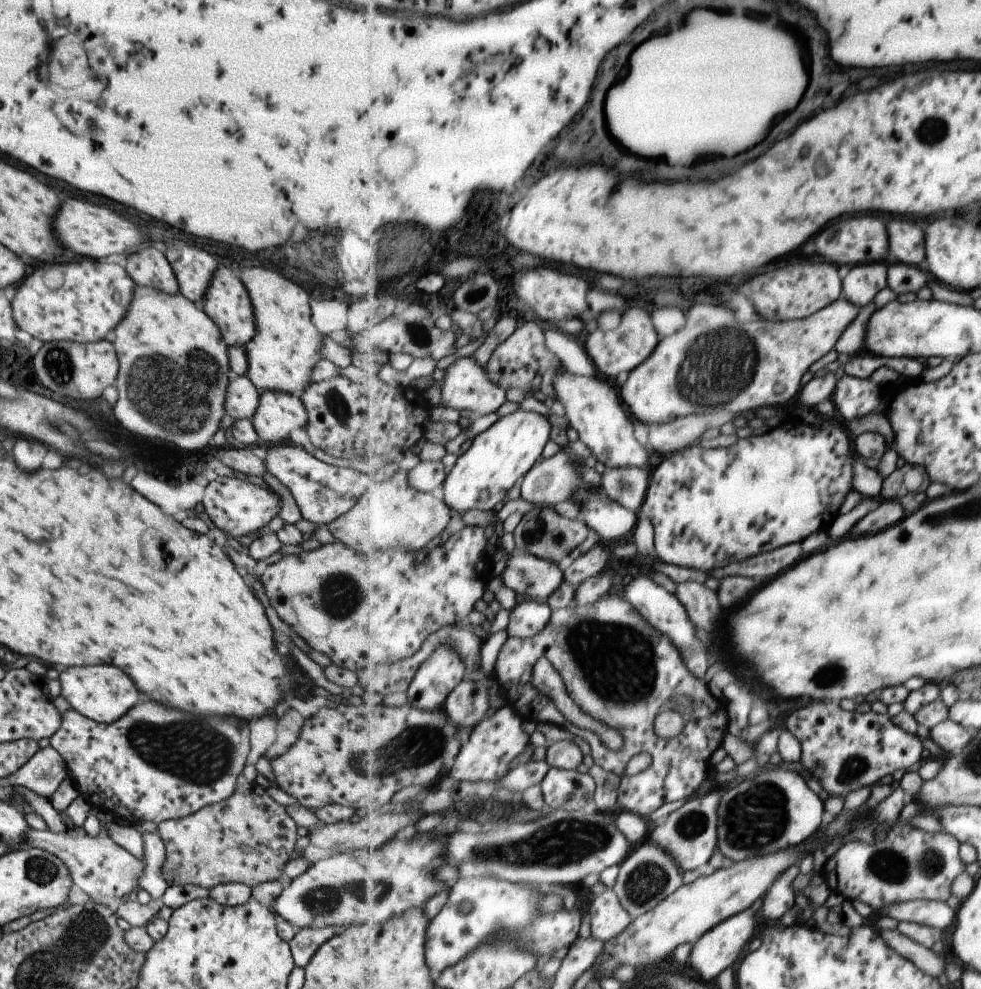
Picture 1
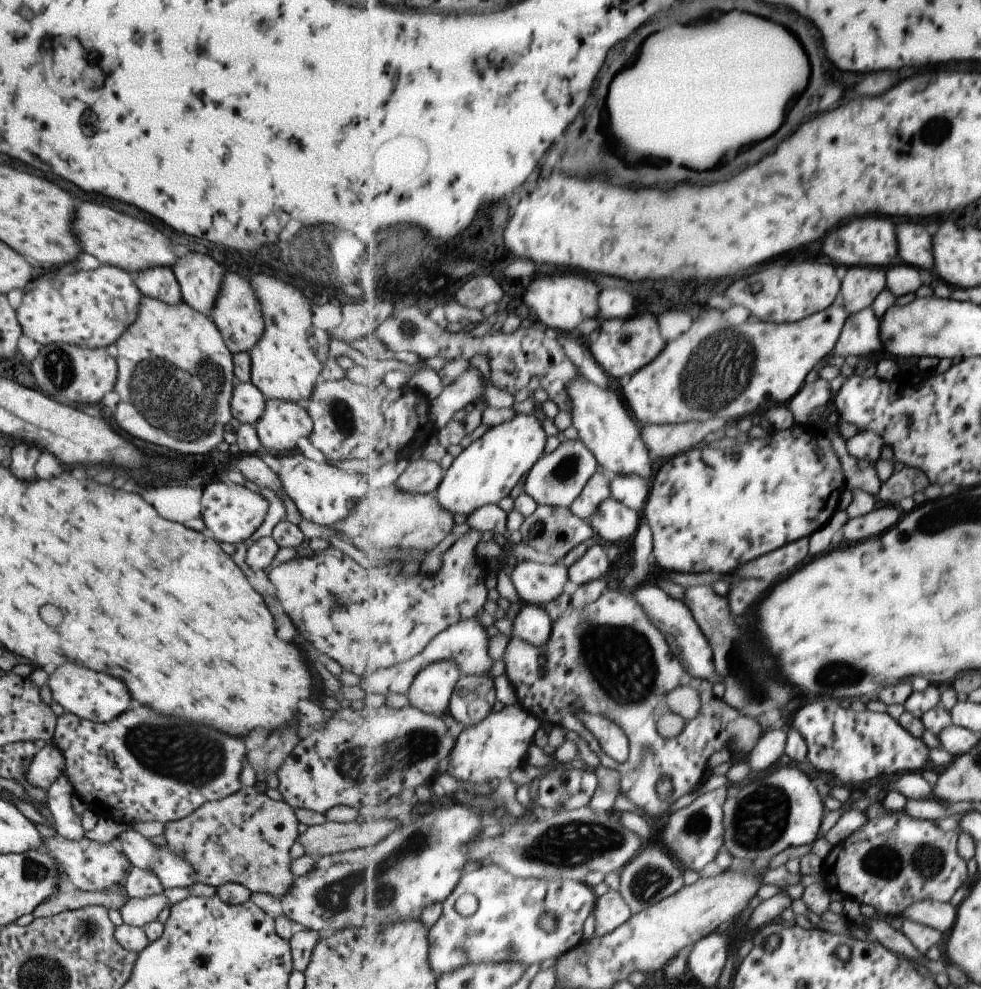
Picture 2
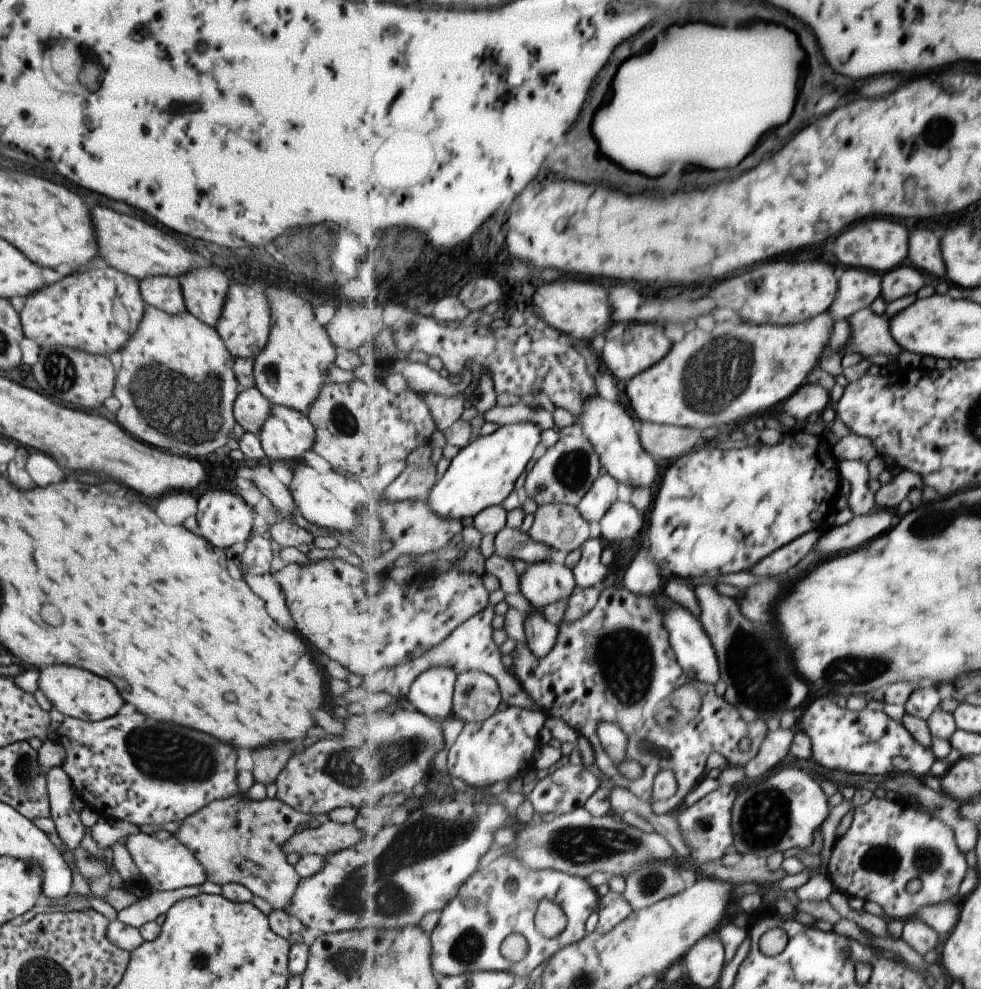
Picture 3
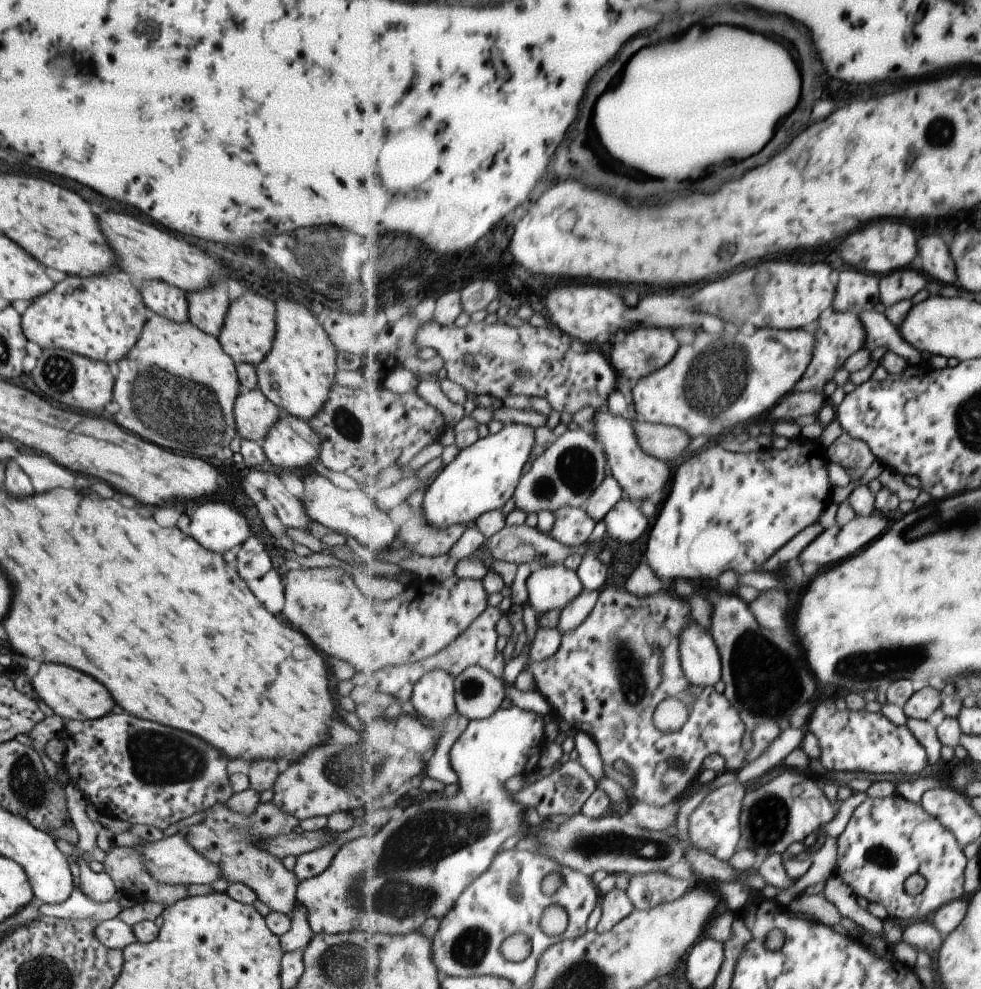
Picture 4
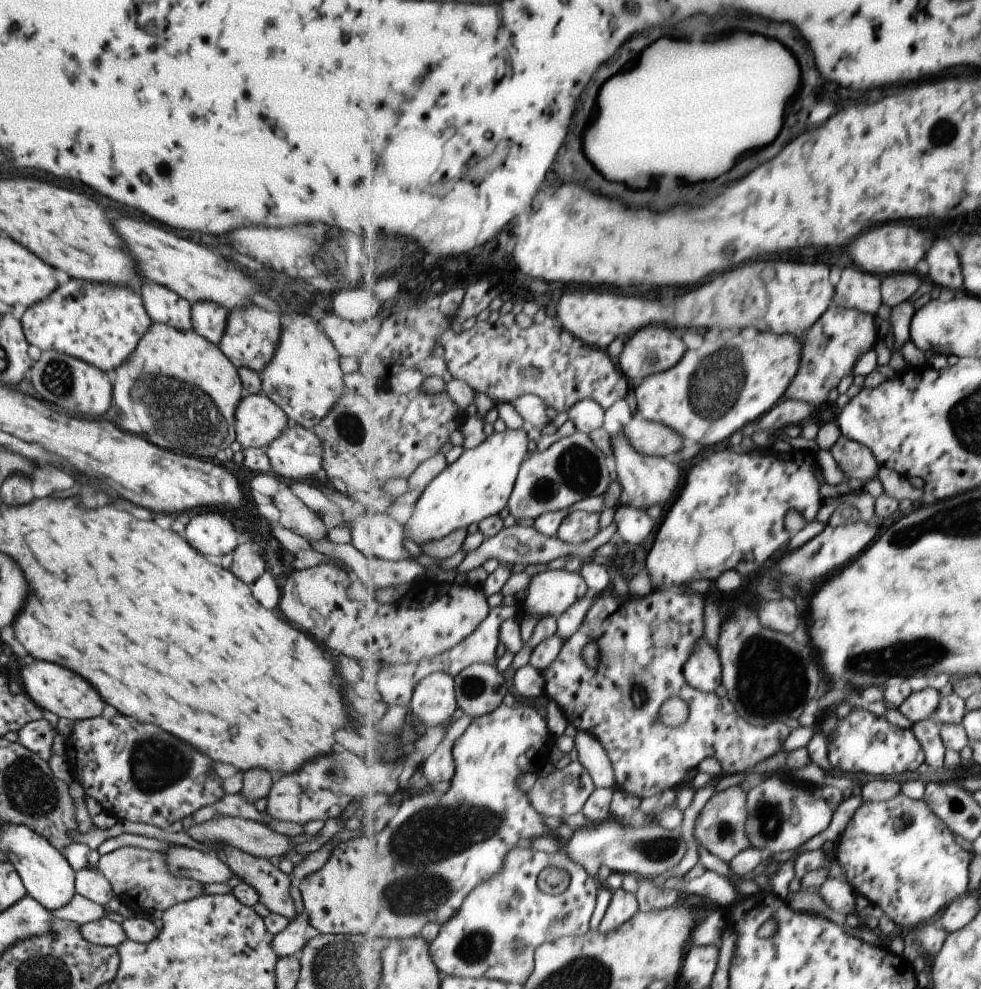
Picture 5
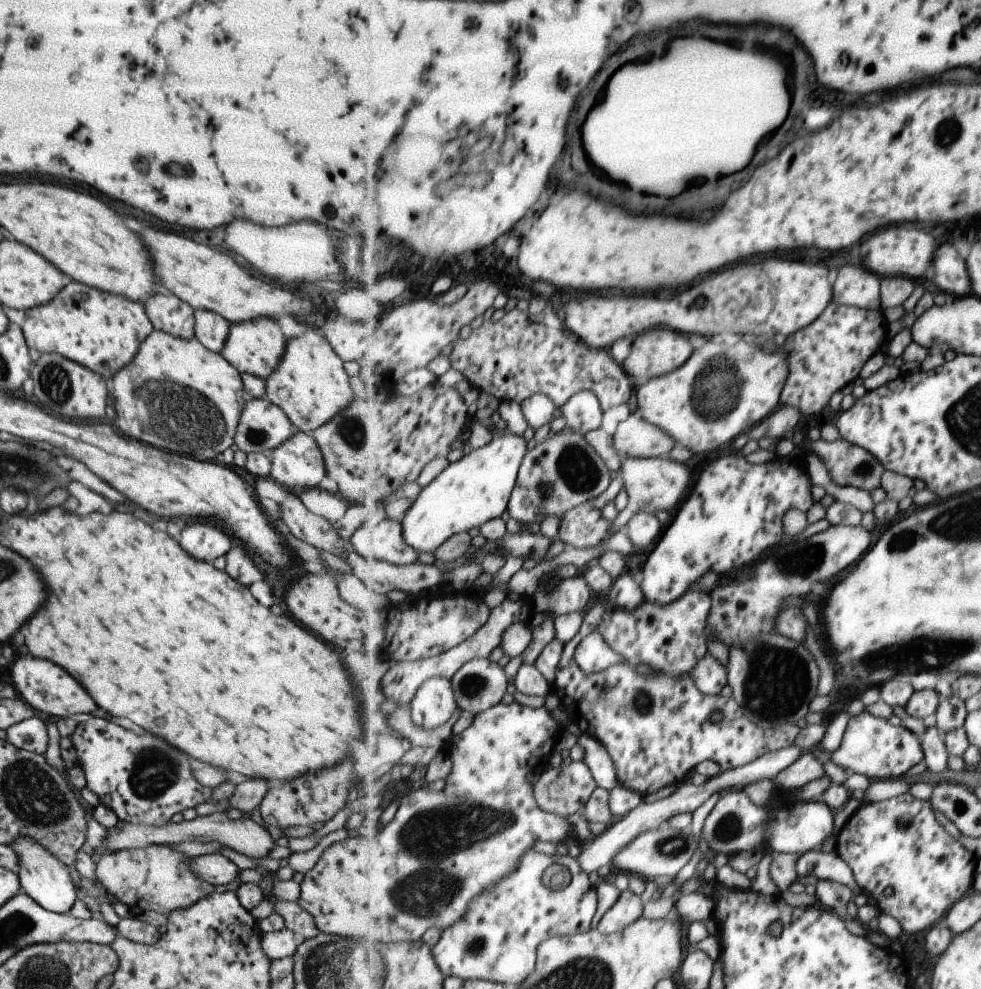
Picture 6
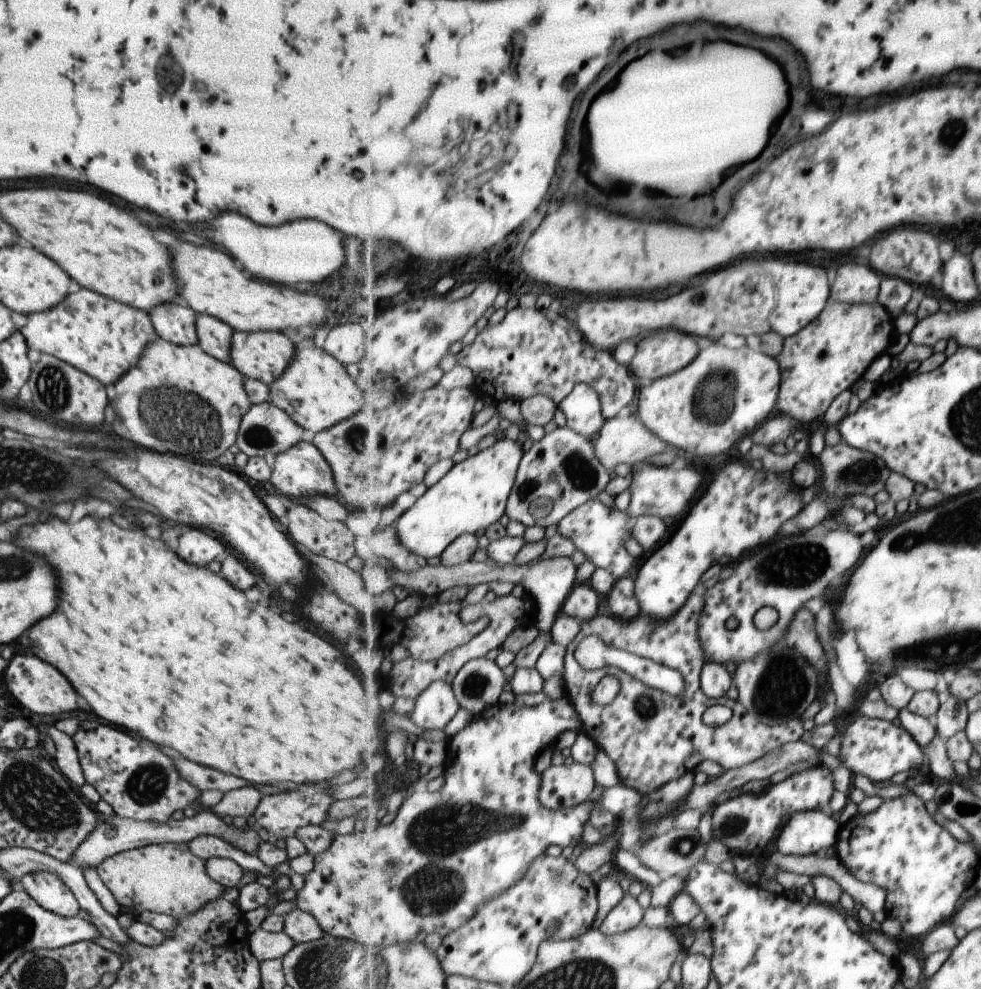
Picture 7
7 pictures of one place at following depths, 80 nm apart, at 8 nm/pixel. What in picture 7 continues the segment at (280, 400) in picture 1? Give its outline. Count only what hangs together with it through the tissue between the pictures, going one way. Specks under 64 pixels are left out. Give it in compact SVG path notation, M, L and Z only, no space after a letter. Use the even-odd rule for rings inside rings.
M303 441L297 442L297 446L293 446L293 448L280 452L275 456L275 464L273 464L269 482L278 494L302 504L304 500L316 496L338 497L329 464L317 451L317 448L314 448L311 443Z

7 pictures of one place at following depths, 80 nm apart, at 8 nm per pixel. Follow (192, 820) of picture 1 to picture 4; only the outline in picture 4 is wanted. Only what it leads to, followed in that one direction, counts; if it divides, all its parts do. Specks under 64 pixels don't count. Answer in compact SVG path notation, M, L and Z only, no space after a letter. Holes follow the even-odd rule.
M271 801L258 803L251 814L231 812L229 808L225 808L224 803L215 804L204 812L203 820L190 826L185 836L186 844L199 856L203 856L205 860L213 862L219 868L222 881L247 886L269 911L283 915L292 912L298 881L293 870L283 869L281 862L273 858L273 854L269 854L263 846L265 840L269 840L269 836L287 835L293 832L293 828L299 826L299 821L293 816L283 814L281 808L277 808Z

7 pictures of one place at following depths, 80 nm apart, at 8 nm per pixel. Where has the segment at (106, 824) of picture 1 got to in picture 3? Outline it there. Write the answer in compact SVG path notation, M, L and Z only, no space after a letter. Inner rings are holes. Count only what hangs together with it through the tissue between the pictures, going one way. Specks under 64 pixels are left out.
M137 832L127 837L125 848L151 890L173 891L187 886L201 886L207 881L205 868L199 866L195 856L174 835L167 840L159 841L150 835Z

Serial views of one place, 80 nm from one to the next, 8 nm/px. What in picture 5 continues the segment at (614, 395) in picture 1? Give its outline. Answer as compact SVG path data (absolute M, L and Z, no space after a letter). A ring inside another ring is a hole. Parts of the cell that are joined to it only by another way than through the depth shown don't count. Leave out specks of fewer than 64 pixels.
M621 430L616 437L611 437L612 452L614 453L614 476L621 482L623 496L627 498L627 505L647 510L659 502L669 502L673 494L679 490L681 484L681 470L671 458L663 458L641 454Z

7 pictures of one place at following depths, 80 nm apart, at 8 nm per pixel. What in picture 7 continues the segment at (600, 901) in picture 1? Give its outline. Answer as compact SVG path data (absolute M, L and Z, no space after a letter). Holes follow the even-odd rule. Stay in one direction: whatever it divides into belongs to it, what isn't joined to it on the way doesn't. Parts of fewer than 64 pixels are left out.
M625 894L625 898L621 900L619 906L615 906L605 922L601 924L600 930L608 936L617 936L633 928L639 927L644 921L644 912L641 904L637 902L637 898L633 898L631 894Z

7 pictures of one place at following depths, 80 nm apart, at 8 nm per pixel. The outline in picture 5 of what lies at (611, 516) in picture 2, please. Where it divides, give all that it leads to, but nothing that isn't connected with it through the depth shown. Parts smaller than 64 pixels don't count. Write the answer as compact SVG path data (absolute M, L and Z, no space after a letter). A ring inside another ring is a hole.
M624 504L615 510L614 524L622 541L629 545L641 544L653 534L653 530L657 530L653 517L645 509Z

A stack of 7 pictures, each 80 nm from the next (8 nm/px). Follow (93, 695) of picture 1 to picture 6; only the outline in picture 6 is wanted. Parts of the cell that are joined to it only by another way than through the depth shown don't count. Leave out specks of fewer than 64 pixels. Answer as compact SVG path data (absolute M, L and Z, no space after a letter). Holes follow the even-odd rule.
M19 656L19 658L13 658L13 663L8 668L13 690L25 704L33 708L33 711L43 712L43 714L57 718L67 718L75 714L89 716L97 710L95 702L87 696L87 692L65 670L61 670L59 666L47 660Z

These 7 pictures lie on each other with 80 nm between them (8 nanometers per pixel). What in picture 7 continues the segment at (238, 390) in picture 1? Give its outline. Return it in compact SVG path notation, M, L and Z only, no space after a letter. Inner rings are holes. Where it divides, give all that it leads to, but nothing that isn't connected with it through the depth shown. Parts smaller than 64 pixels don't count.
M263 402L251 405L241 418L235 440L235 446L246 458L264 458L266 454L277 456L280 452L285 452L297 446L297 442L302 441L303 430L283 411L270 402Z

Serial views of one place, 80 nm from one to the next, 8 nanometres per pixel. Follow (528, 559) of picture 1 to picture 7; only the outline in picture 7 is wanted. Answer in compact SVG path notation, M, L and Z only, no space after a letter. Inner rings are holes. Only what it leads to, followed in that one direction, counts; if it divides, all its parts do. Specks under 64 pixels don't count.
M588 582L577 583L563 602L562 613L573 618L579 618L582 622L589 622L601 612L599 594L589 586Z

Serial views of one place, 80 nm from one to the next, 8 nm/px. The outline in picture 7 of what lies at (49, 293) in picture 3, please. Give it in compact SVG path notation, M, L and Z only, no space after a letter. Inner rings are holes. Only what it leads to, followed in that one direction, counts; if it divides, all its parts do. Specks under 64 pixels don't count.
M71 288L65 300L51 310L30 313L26 317L27 324L18 332L23 336L27 349L53 356L95 378L104 387L115 384L139 362L147 345L157 340L148 314L83 288Z

